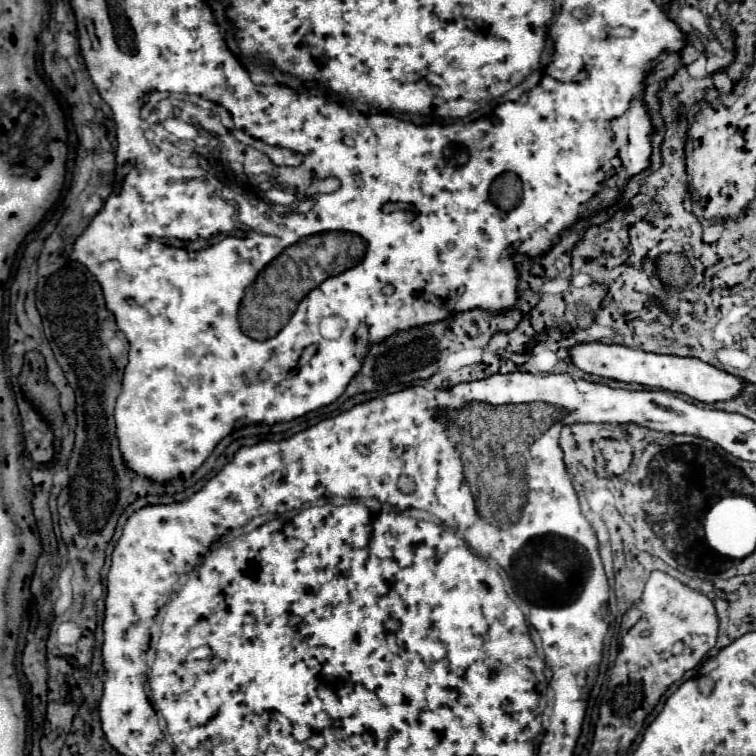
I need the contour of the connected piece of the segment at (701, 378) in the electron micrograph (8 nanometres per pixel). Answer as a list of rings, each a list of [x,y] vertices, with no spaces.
[[[608,343],[576,345],[570,349],[570,359],[578,369],[582,369],[586,373],[616,379],[616,381],[626,381],[626,383],[658,387],[658,389],[672,391],[672,393],[684,393],[702,403],[716,403],[716,401],[732,399],[744,387],[742,379],[738,379],[730,373],[724,373],[700,359],[676,357],[676,355],[656,355],[656,353],[646,353],[642,349],[630,349],[624,345],[608,345]]]

